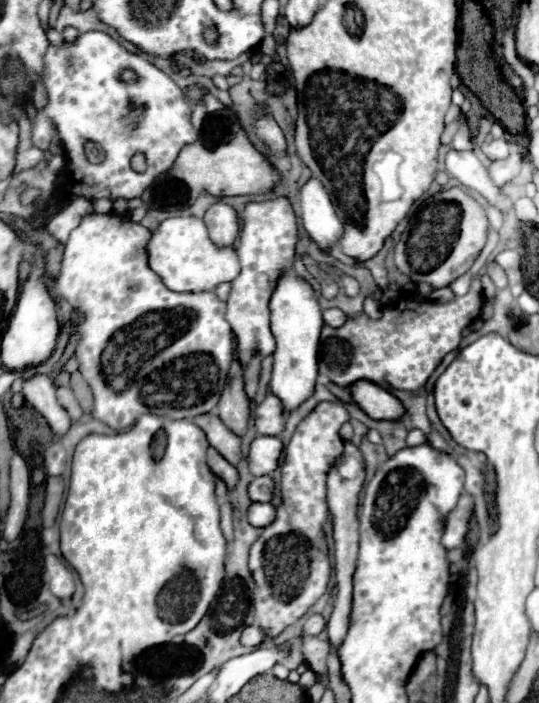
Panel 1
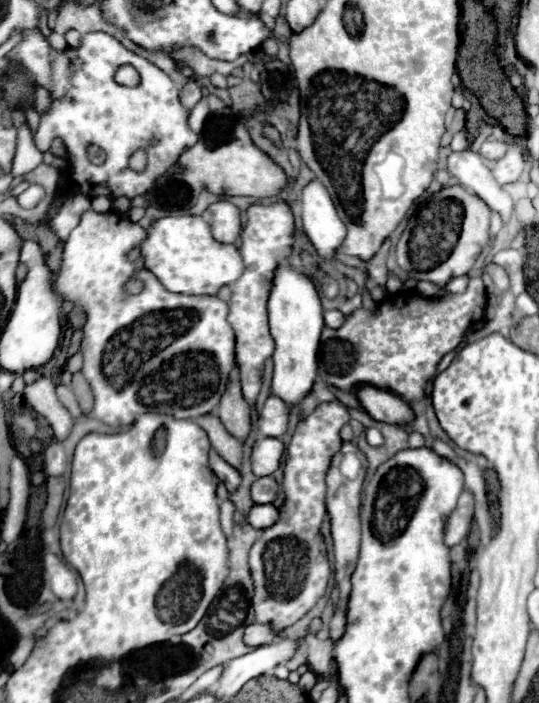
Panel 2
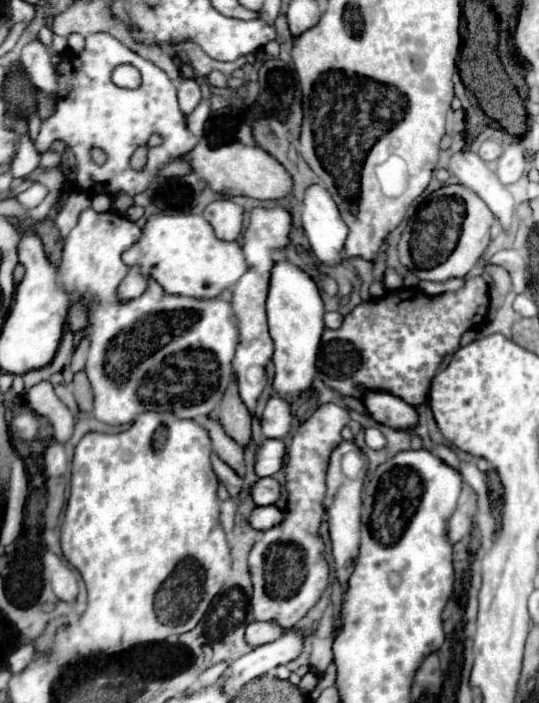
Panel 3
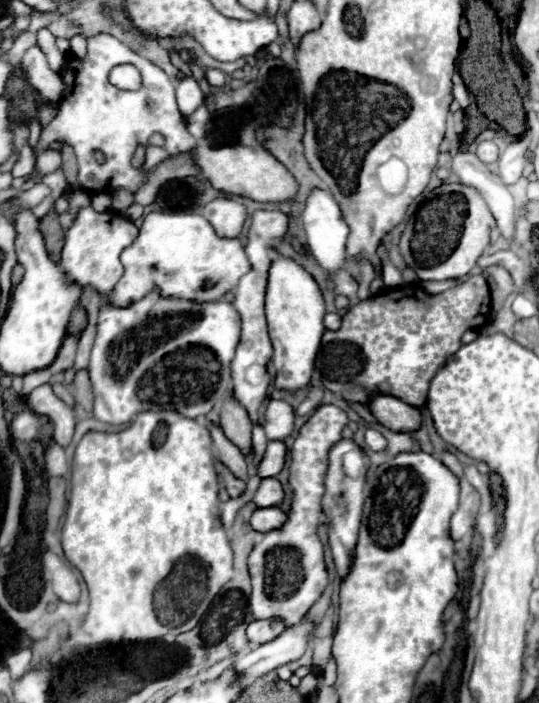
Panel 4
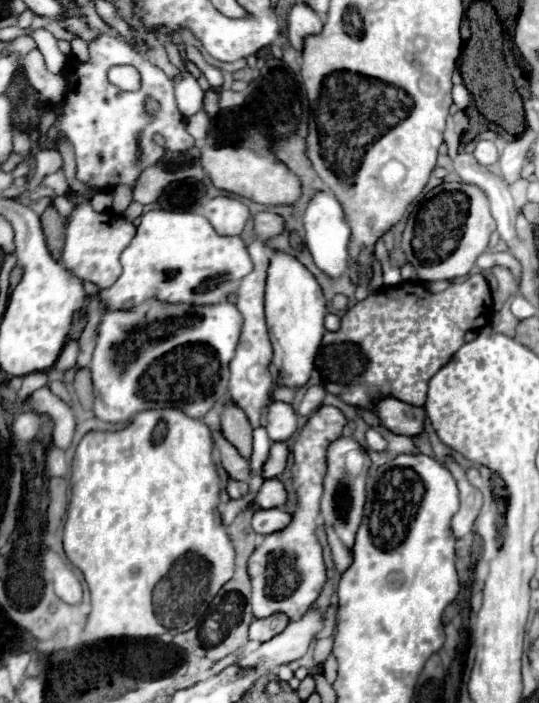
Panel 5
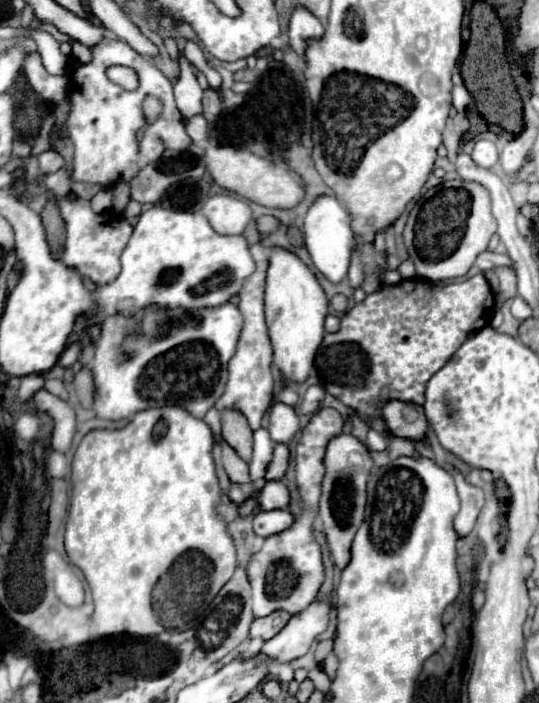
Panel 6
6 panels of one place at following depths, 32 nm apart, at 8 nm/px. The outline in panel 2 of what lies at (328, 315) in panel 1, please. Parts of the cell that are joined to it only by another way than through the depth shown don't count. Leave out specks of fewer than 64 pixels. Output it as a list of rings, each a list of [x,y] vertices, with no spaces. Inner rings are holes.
[[[326,310],[324,312],[324,322],[330,328],[340,328],[344,324],[344,320],[346,320],[346,316],[340,310]]]

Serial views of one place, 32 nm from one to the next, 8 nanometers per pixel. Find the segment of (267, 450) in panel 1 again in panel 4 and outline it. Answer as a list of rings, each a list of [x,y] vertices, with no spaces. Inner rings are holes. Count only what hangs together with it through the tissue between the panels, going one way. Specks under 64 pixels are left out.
[[[280,440],[268,442],[266,452],[258,464],[258,476],[260,478],[276,476],[284,468],[284,460],[286,460],[286,444]]]

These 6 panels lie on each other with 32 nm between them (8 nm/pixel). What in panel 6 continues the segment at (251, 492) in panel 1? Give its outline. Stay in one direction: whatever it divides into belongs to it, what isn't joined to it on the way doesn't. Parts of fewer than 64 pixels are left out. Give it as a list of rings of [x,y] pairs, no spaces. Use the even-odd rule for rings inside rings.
[[[270,480],[266,482],[266,486],[258,492],[258,506],[264,510],[284,510],[290,502],[290,492],[288,488],[280,482],[280,480]]]

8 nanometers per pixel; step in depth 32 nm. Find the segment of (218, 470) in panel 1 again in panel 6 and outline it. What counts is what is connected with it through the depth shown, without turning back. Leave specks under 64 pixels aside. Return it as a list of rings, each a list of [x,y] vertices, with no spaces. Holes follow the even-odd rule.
[[[230,484],[228,496],[232,502],[242,502],[246,498],[256,498],[258,492],[252,488],[252,484]]]

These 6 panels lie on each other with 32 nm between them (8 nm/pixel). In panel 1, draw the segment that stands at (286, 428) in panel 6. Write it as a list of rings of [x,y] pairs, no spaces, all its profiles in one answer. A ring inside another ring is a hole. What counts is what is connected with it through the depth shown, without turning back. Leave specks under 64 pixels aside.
[[[272,392],[266,394],[266,398],[256,406],[256,430],[262,436],[276,436],[284,428],[284,408],[280,398],[276,398]]]

